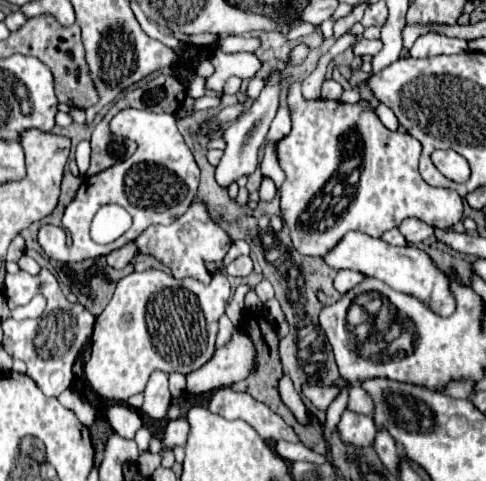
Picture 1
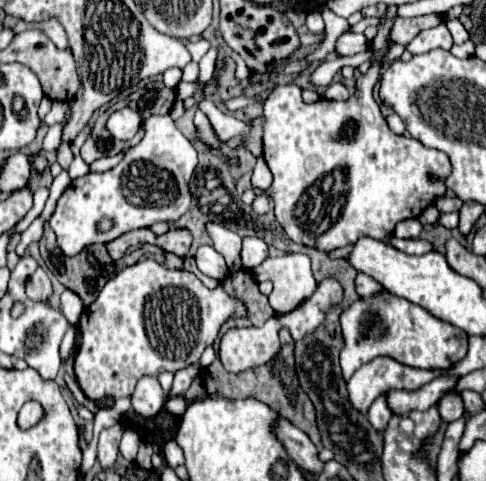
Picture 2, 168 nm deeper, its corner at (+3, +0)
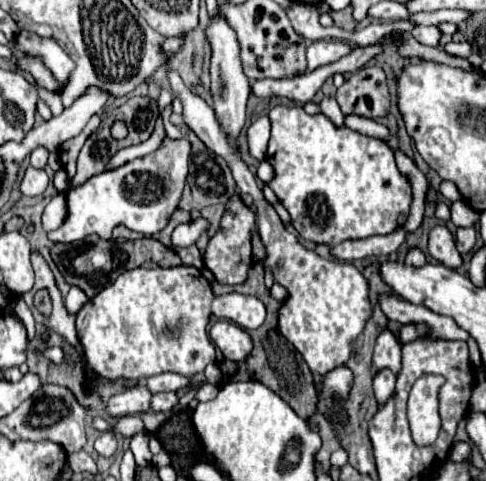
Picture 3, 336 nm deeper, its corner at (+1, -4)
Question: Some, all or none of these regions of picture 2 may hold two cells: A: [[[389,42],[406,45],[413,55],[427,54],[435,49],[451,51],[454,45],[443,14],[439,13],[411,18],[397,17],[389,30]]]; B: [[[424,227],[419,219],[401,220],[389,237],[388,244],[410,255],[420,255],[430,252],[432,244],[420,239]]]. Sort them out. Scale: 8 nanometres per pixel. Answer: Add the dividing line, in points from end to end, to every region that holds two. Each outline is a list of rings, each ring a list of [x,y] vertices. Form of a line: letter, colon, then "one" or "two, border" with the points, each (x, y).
A: two, border (443, 23), (441, 22), (433, 27), (423, 29), (409, 43), (405, 44)
B: two, border (392, 235), (394, 234), (401, 238), (419, 239)

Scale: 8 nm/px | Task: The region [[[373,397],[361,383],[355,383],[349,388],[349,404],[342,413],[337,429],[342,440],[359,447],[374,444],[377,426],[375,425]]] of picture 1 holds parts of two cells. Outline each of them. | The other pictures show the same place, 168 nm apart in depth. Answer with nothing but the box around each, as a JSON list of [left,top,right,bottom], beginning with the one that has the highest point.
[[347,383,375,415],[337,409,377,447]]

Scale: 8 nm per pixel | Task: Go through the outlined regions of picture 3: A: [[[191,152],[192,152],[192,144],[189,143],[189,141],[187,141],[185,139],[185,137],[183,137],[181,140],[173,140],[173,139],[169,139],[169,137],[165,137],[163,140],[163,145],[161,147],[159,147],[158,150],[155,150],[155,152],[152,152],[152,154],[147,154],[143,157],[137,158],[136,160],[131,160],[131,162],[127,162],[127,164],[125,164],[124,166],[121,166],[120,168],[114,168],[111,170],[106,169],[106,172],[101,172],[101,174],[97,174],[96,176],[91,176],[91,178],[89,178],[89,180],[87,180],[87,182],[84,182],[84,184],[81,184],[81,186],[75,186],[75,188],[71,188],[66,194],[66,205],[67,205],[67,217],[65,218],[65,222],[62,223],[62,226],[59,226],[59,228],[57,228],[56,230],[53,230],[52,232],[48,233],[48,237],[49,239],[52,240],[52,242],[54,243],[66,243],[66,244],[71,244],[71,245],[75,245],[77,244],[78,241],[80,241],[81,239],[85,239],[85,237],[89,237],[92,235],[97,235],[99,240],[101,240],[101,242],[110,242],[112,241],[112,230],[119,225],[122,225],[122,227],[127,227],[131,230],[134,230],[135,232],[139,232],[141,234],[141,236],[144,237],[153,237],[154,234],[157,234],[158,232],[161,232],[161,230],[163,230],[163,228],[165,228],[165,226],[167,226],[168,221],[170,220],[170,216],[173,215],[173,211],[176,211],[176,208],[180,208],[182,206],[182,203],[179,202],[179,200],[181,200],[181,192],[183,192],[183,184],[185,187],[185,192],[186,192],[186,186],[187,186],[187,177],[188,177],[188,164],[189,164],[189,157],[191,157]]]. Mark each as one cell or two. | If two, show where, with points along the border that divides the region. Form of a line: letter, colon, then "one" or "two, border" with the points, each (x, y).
A: one

